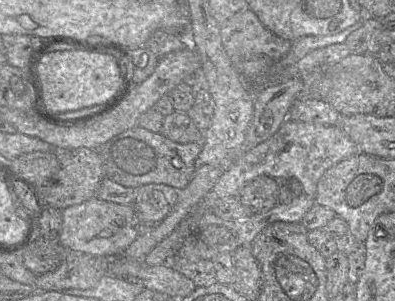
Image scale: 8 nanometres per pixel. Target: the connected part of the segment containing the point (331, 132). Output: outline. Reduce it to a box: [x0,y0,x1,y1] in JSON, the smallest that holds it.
[211,119,361,199]

